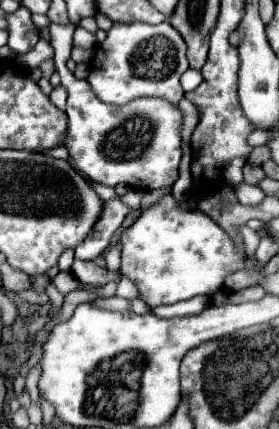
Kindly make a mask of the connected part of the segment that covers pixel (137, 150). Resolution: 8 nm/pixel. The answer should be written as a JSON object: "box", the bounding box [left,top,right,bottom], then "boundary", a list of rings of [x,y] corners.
{"box":[49,22,183,191],"boundary":[[[69,22],[65,26],[51,23],[49,32],[51,43],[55,47],[54,61],[56,71],[60,75],[63,87],[67,89],[67,117],[69,117],[69,127],[67,127],[67,139],[65,145],[69,149],[69,155],[75,163],[75,167],[87,175],[95,183],[103,183],[107,187],[115,187],[117,183],[131,185],[141,191],[153,191],[161,187],[171,187],[177,181],[177,171],[179,171],[179,161],[181,161],[181,129],[183,129],[183,111],[179,105],[173,105],[165,99],[157,97],[141,97],[133,99],[125,105],[109,105],[103,103],[101,99],[95,97],[91,91],[89,83],[83,79],[77,79],[69,69],[67,61],[71,57],[73,44],[73,34],[77,25]]]}

